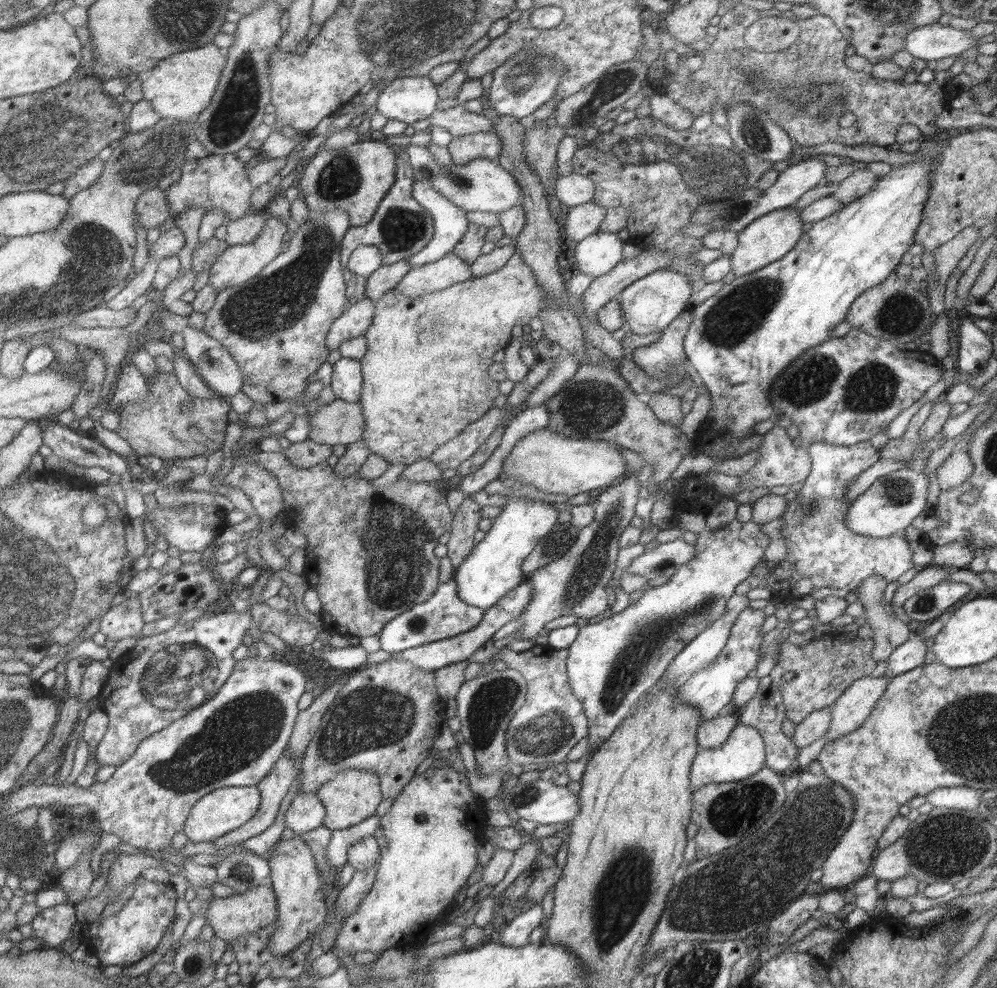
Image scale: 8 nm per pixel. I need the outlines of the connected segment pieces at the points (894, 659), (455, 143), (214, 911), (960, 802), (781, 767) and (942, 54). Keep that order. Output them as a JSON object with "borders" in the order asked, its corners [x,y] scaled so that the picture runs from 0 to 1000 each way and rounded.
{"borders":[[[[914,641],[910,648],[899,654],[891,664],[890,674],[895,684],[925,674],[928,660],[930,660],[930,656],[926,646]]],[[[493,131],[462,139],[454,139],[448,148],[453,166],[464,168],[474,161],[498,163],[504,146],[502,138]]],[[[267,893],[244,905],[214,909],[206,923],[206,933],[214,940],[215,948],[222,950],[228,956],[233,956],[240,948],[254,946],[254,944],[262,942],[264,938],[276,932],[277,920],[278,913],[276,913],[273,897]]],[[[968,796],[938,798],[928,808],[936,817],[976,821],[982,816],[984,800],[974,800]]],[[[778,694],[760,695],[755,706],[739,723],[740,731],[754,735],[761,740],[766,751],[768,761],[767,775],[776,779],[782,784],[788,784],[798,778],[797,769],[800,762],[800,757],[797,752],[785,744],[783,740],[783,731],[788,726],[788,717],[782,703],[782,698]]],[[[929,24],[917,28],[906,39],[906,51],[916,60],[939,62],[945,59],[960,58],[980,46],[972,30],[952,27],[952,24]]]]}

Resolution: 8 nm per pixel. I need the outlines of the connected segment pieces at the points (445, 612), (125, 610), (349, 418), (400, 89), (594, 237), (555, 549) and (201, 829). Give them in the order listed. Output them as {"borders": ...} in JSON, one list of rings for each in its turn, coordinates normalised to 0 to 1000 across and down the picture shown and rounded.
{"borders":[[[[454,586],[440,590],[436,599],[428,607],[415,611],[414,614],[384,633],[379,642],[381,657],[390,661],[402,660],[409,656],[458,644],[479,634],[484,620],[485,616],[469,613],[457,604],[457,589]]],[[[128,605],[117,611],[111,616],[107,616],[106,620],[102,621],[98,639],[106,644],[107,648],[121,648],[121,646],[136,645],[141,640],[144,628],[140,618],[139,608],[137,605]]],[[[336,404],[310,420],[308,444],[330,452],[348,451],[363,444],[364,433],[366,424],[362,420],[362,409]]],[[[428,77],[395,79],[378,96],[377,112],[410,128],[430,119],[440,105],[437,85]]],[[[597,234],[595,237],[582,243],[577,249],[576,260],[582,276],[598,279],[613,273],[623,261],[623,251],[626,245],[619,240],[619,236]]],[[[572,528],[558,529],[547,544],[538,549],[535,557],[525,566],[523,577],[529,585],[550,568],[559,567],[576,550],[581,534]]],[[[257,795],[243,797],[224,797],[204,805],[192,817],[183,842],[192,852],[213,852],[246,834],[259,819],[261,802]]]]}

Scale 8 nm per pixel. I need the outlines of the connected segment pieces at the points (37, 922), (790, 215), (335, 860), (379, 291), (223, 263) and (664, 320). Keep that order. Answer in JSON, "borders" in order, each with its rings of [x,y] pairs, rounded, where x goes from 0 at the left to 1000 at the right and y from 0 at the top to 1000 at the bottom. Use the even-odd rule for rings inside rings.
{"borders":[[[[63,914],[45,919],[45,921],[41,920],[31,932],[31,938],[39,955],[45,955],[50,961],[55,961],[70,949],[75,933],[77,930],[74,917]]],[[[797,210],[780,211],[761,219],[740,235],[739,249],[732,257],[734,276],[737,280],[745,279],[783,261],[797,249],[806,234],[802,213]]],[[[372,825],[344,840],[334,840],[328,855],[328,874],[341,881],[348,871],[349,858],[358,850],[372,846],[380,838],[381,828]]],[[[407,261],[394,267],[380,269],[366,284],[365,301],[375,306],[378,305],[389,294],[393,294],[409,273]]],[[[265,213],[262,214],[267,221],[265,223],[264,233],[260,239],[248,248],[229,248],[229,250],[222,256],[222,259],[210,270],[209,273],[209,287],[216,294],[222,296],[229,289],[236,289],[237,287],[244,287],[251,281],[258,279],[260,274],[270,267],[281,255],[282,245],[284,245],[284,237],[290,236],[292,231],[283,228],[276,220],[272,220],[270,216]]],[[[659,272],[630,287],[618,302],[624,316],[625,331],[637,338],[663,337],[687,312],[693,300],[692,283],[685,276],[671,272]]]]}

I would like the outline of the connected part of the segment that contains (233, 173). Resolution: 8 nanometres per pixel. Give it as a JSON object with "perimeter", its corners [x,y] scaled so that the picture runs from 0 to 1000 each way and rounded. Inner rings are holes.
{"perimeter":[[[235,155],[208,157],[201,161],[185,161],[181,171],[180,181],[166,191],[166,206],[173,213],[174,219],[193,209],[204,209],[205,215],[215,211],[223,213],[228,224],[238,223],[249,215],[253,192],[249,170],[245,164],[236,159]]]}

